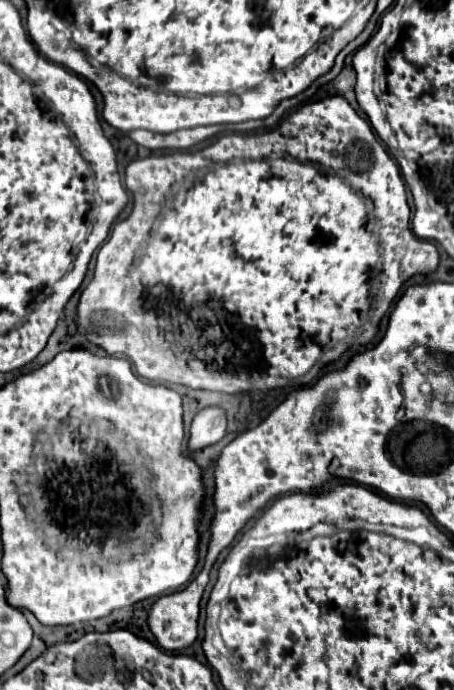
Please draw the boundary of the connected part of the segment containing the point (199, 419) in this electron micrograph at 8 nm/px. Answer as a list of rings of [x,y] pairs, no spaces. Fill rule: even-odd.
[[[205,407],[201,409],[193,423],[191,423],[191,437],[189,437],[189,447],[191,449],[203,449],[207,445],[217,443],[223,439],[227,431],[227,417],[219,407]]]

